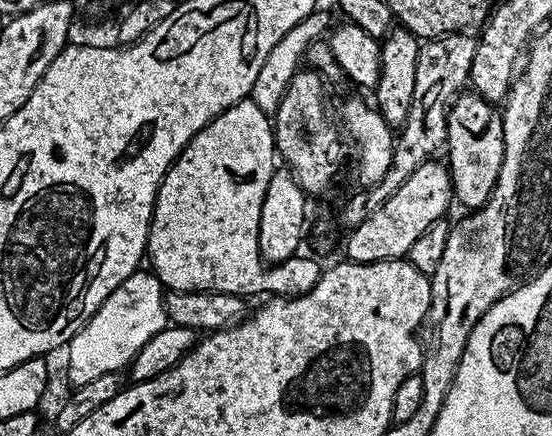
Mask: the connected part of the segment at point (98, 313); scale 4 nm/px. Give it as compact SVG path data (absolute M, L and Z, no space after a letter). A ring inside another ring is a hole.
M152 270L133 272L131 278L124 280L122 284L115 286L115 290L111 290L111 294L107 294L103 306L95 310L92 318L69 341L71 348L69 383L80 386L91 382L91 378L99 378L99 374L121 372L124 364L125 367L132 365L135 354L139 354L139 350L143 350L143 346L147 346L147 342L151 342L151 338L155 338L155 334L159 334L159 330L163 330L166 326L165 292L161 279Z

